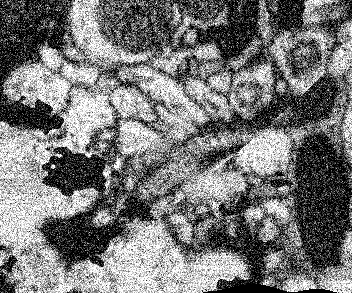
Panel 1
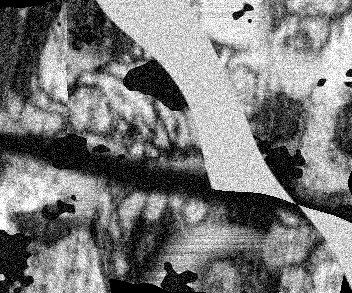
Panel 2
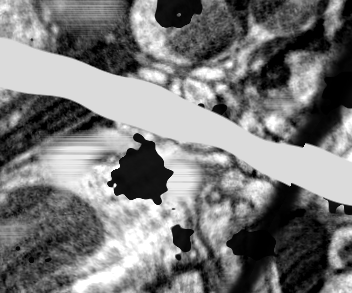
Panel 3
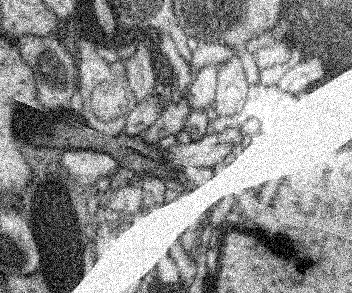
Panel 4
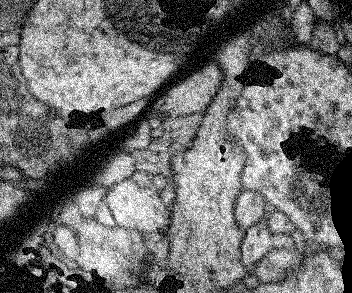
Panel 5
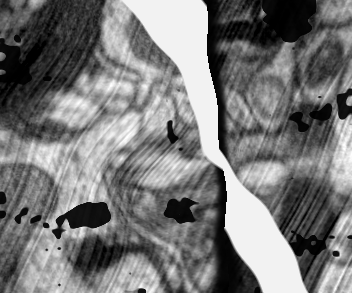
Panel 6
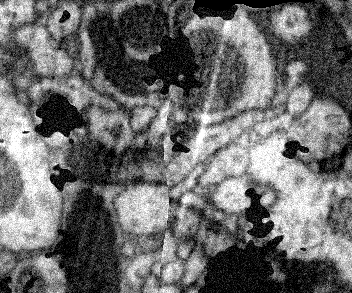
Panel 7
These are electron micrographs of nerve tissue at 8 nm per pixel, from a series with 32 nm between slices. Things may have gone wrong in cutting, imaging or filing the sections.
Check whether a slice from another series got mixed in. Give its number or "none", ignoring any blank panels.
5

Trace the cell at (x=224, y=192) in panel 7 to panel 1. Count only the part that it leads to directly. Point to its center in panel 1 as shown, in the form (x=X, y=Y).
(x=133, y=139)

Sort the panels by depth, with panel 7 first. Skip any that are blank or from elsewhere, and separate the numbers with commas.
7, 1, 2, 6, 4, 3

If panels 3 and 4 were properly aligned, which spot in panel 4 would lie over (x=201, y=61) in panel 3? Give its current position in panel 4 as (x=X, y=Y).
(x=215, y=35)

